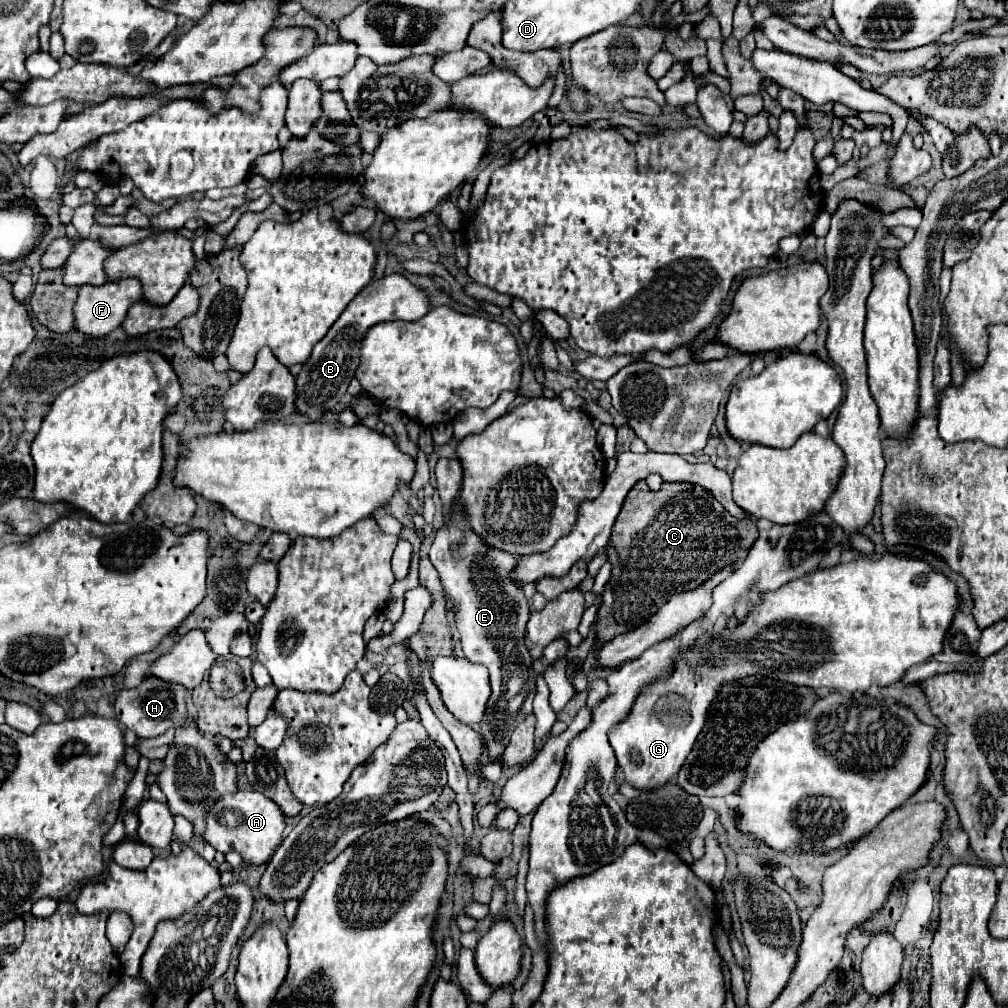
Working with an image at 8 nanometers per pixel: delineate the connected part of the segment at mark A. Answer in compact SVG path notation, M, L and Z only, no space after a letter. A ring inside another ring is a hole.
M236 791L222 795L222 799L218 799L218 803L214 803L214 807L206 813L206 829L202 839L220 853L238 851L248 865L264 865L278 847L282 831L284 815L274 801L258 791Z

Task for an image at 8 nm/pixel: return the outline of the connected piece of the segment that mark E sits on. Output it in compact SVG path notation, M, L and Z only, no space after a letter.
M456 501L450 529L436 533L430 547L430 561L440 573L444 591L456 605L454 623L466 659L484 665L490 673L492 695L490 703L486 703L486 717L480 723L480 735L486 755L492 761L502 761L512 731L528 713L532 713L532 699L536 695L536 673L532 669L532 657L524 645L524 629L530 609L522 589L510 581L518 557L484 545L480 537L470 531L462 505Z

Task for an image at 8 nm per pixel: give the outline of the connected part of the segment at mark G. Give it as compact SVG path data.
M890 553L880 559L858 557L830 569L816 569L806 577L786 583L786 587L778 587L778 591L766 591L742 623L732 629L726 627L720 635L700 639L686 655L674 659L670 679L658 679L640 691L630 715L614 725L608 735L610 745L616 751L618 767L622 769L624 779L636 789L656 789L668 783L692 751L694 741L706 723L714 695L718 695L724 683L734 683L748 675L770 675L776 681L800 687L826 687L848 693L864 693L874 683L880 687L892 685L902 679L908 667L924 663L942 651L944 635L958 605L956 585L950 579L936 573L926 561Z

